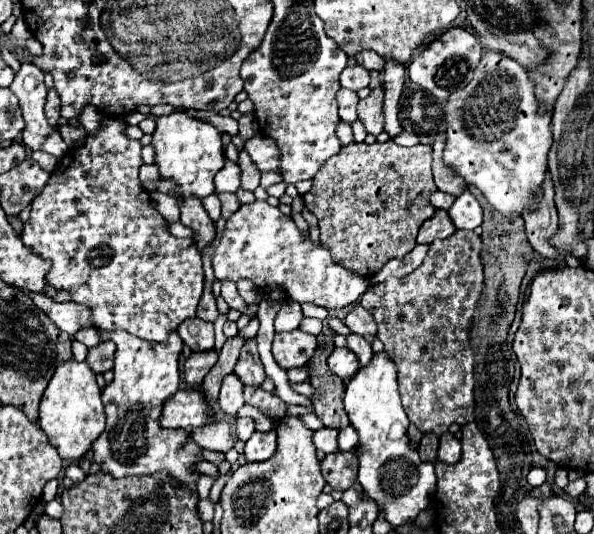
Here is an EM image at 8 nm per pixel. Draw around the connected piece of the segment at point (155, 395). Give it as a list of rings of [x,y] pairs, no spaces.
[[[100,331],[102,339],[110,339],[116,345],[114,357],[114,379],[102,391],[102,401],[106,409],[106,429],[94,441],[94,461],[100,469],[112,477],[130,475],[152,475],[158,471],[168,471],[172,479],[180,485],[196,491],[196,483],[202,477],[194,469],[202,461],[202,449],[192,441],[188,431],[170,431],[160,425],[160,413],[164,401],[170,393],[178,391],[178,353],[182,351],[182,341],[176,331],[168,333],[166,343],[140,341],[124,331]]]

